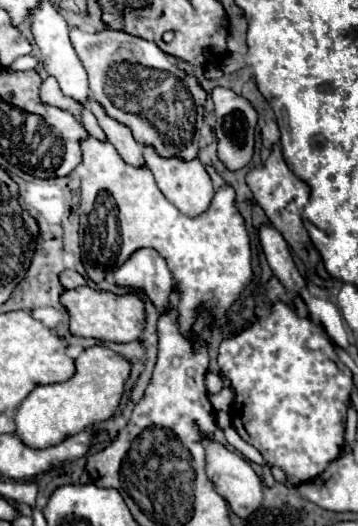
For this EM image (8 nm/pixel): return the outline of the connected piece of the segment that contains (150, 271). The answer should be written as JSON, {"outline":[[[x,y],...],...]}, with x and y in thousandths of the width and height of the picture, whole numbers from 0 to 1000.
{"outline":[[[383,475],[332,513],[321,513],[321,540],[405,555],[450,593],[472,586],[483,529],[433,475]]]}

